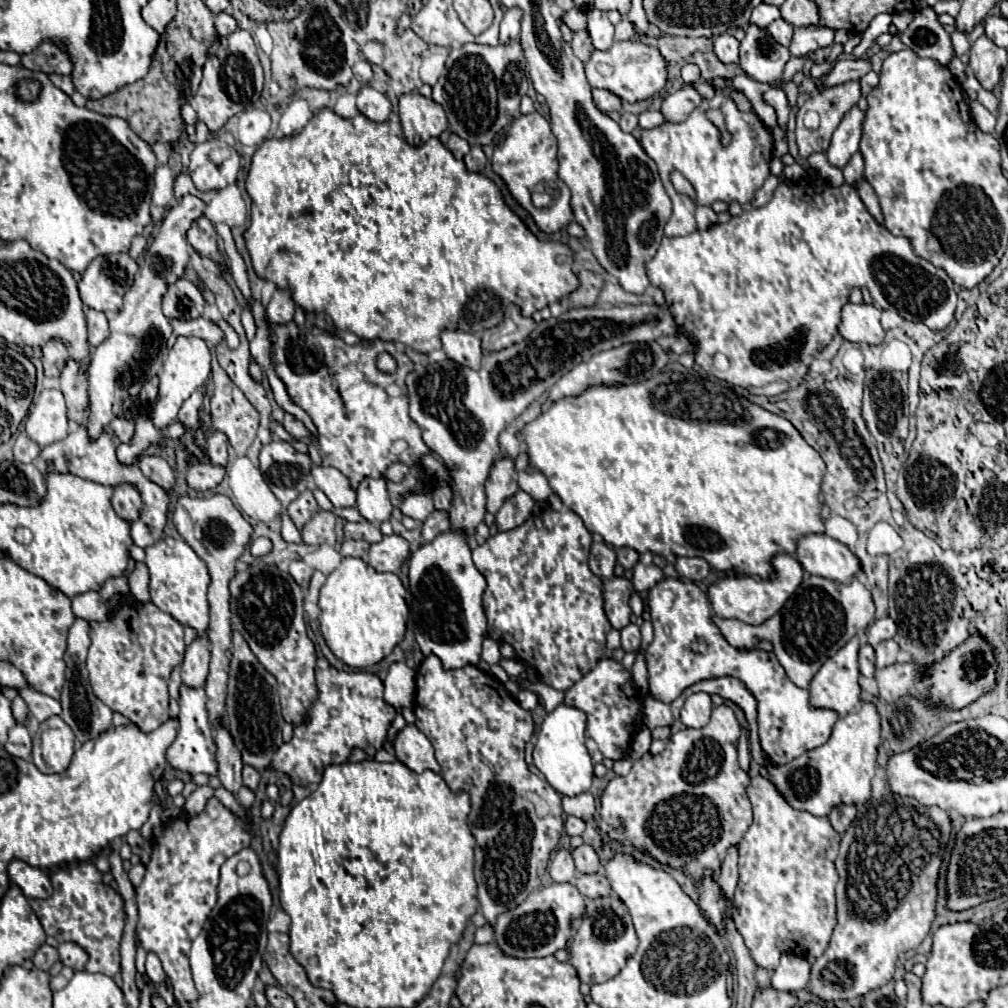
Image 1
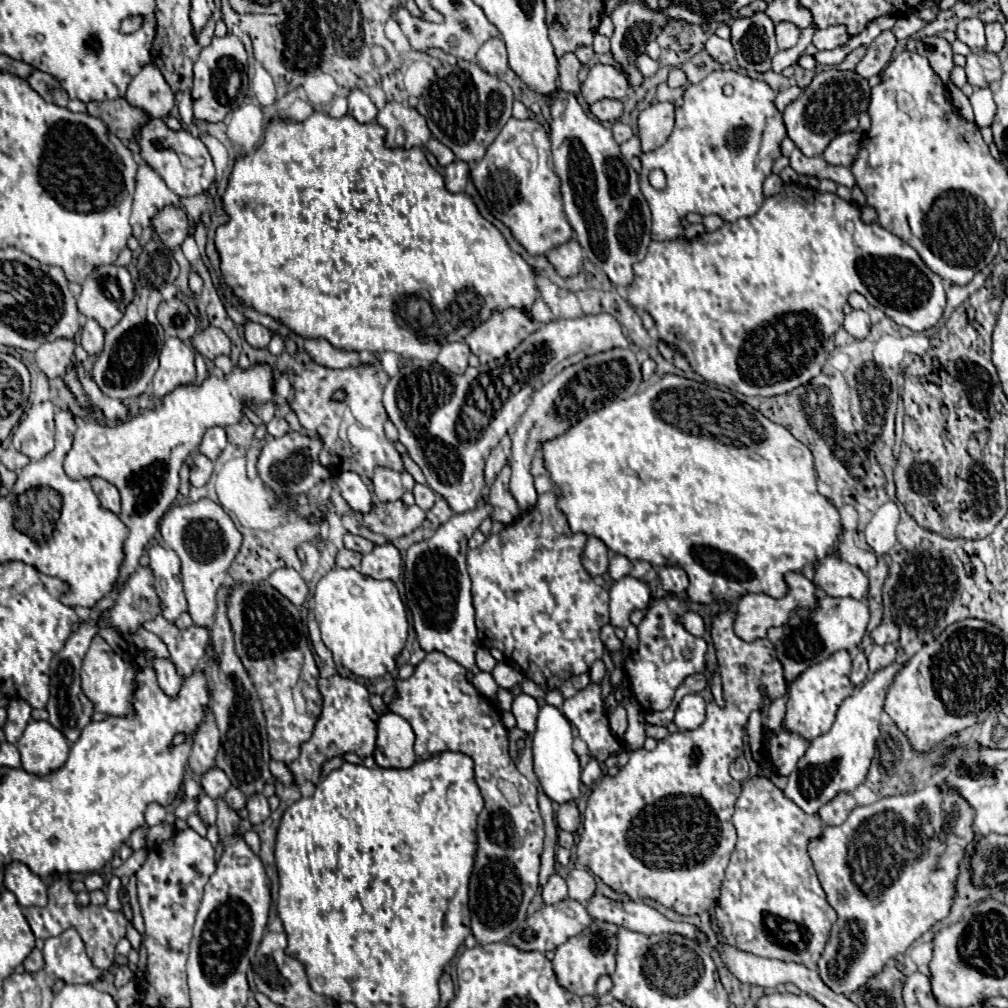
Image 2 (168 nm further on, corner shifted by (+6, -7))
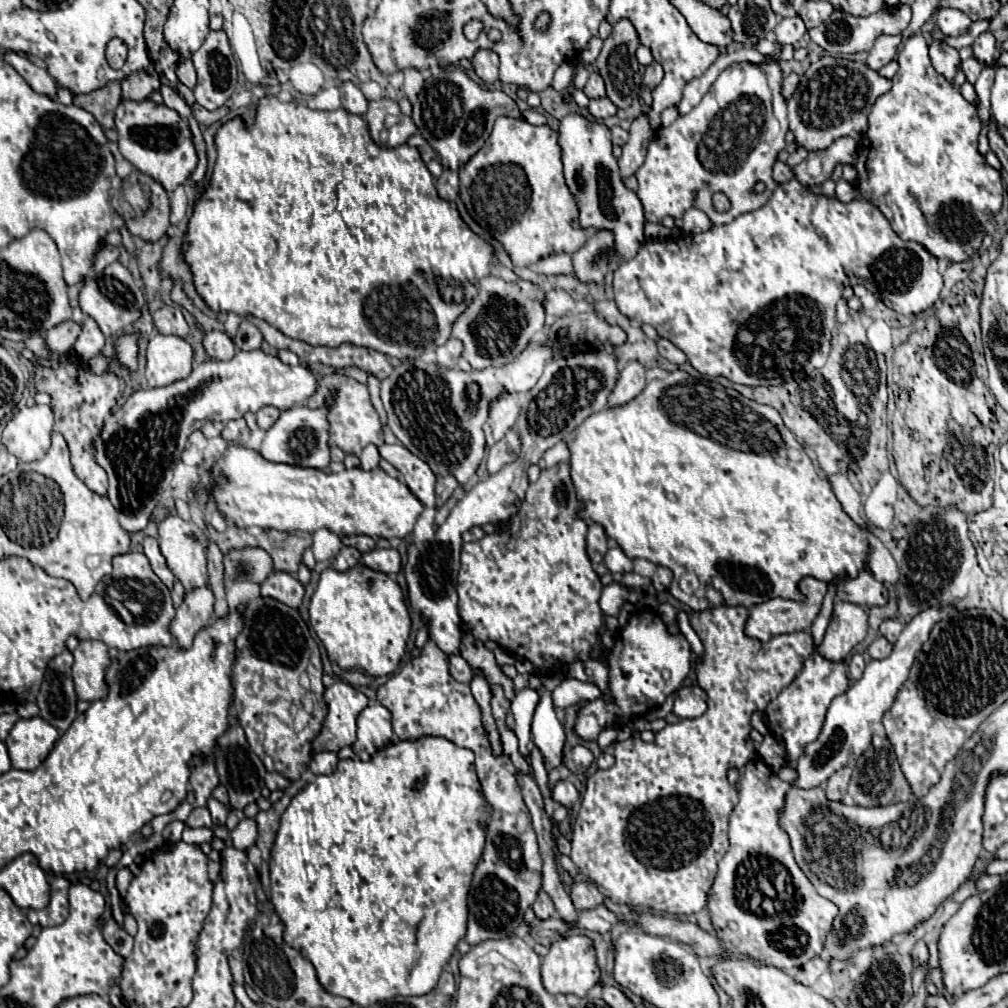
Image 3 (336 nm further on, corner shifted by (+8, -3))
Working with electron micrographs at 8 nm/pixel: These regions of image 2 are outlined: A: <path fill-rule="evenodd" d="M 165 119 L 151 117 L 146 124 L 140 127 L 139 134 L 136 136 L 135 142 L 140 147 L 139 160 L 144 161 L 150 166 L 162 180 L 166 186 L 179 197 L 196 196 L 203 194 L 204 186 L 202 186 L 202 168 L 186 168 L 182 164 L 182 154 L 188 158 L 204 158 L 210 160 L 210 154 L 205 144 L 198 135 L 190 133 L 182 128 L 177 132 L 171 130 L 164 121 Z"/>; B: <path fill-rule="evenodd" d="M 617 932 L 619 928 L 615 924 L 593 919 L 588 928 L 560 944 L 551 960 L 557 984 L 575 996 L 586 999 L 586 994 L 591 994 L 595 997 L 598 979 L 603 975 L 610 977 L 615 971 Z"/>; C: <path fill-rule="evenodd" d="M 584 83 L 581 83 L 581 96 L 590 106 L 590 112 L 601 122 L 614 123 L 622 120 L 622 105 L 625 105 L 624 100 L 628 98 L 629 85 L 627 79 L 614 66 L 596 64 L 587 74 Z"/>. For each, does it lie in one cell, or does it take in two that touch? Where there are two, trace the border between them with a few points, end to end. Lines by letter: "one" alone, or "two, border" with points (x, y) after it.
A: one
B: one
C: two, border (623, 101), (605, 98), (588, 104)

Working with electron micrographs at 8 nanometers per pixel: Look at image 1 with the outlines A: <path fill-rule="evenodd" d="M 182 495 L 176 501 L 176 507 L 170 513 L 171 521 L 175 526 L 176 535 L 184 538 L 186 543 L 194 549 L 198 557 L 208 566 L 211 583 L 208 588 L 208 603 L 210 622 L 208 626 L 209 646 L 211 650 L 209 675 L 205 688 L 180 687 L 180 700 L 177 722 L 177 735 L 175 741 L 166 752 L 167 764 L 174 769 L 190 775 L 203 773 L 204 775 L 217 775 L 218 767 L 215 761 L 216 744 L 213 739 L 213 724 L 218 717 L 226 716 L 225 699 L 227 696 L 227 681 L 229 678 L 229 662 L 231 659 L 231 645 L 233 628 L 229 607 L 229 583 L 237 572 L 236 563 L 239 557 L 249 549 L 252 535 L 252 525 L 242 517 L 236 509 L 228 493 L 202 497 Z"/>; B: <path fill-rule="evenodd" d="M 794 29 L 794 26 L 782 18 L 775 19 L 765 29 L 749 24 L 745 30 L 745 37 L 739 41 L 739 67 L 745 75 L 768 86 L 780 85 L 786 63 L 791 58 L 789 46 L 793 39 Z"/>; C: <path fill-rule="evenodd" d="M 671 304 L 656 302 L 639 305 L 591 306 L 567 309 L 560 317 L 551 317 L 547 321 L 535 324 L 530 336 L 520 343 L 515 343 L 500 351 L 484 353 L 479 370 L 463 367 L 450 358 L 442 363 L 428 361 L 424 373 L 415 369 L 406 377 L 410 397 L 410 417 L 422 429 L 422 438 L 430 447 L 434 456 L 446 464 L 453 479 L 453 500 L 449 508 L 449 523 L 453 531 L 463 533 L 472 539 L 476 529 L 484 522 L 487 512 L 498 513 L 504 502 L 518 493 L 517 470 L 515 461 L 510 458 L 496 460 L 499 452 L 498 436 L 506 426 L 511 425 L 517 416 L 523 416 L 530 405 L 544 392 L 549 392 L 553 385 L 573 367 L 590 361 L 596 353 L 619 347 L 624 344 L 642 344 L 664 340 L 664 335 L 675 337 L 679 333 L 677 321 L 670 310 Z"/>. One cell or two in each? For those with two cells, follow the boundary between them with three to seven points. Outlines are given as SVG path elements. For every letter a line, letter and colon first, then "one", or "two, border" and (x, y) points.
A: two, border (205, 688), (208, 718), (212, 724)
B: two, border (765, 27), (766, 32), (774, 40), (788, 48)
C: two, border (495, 459), (484, 482), (485, 508), (487, 511)

